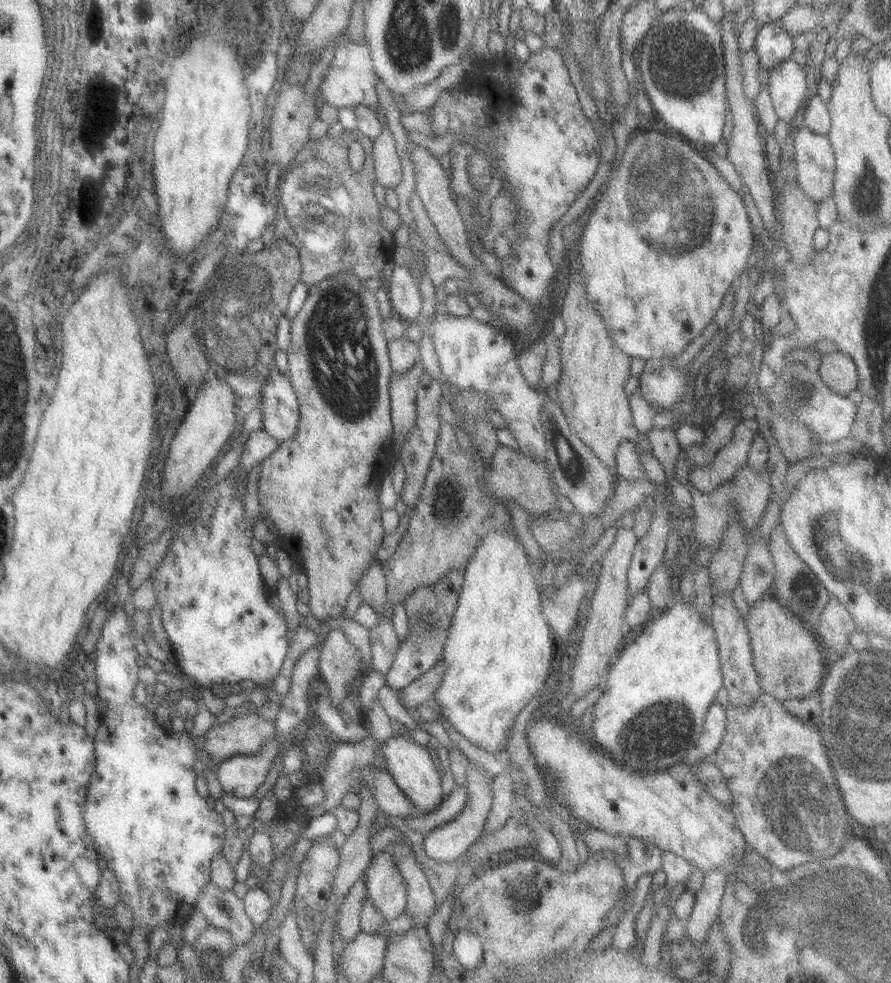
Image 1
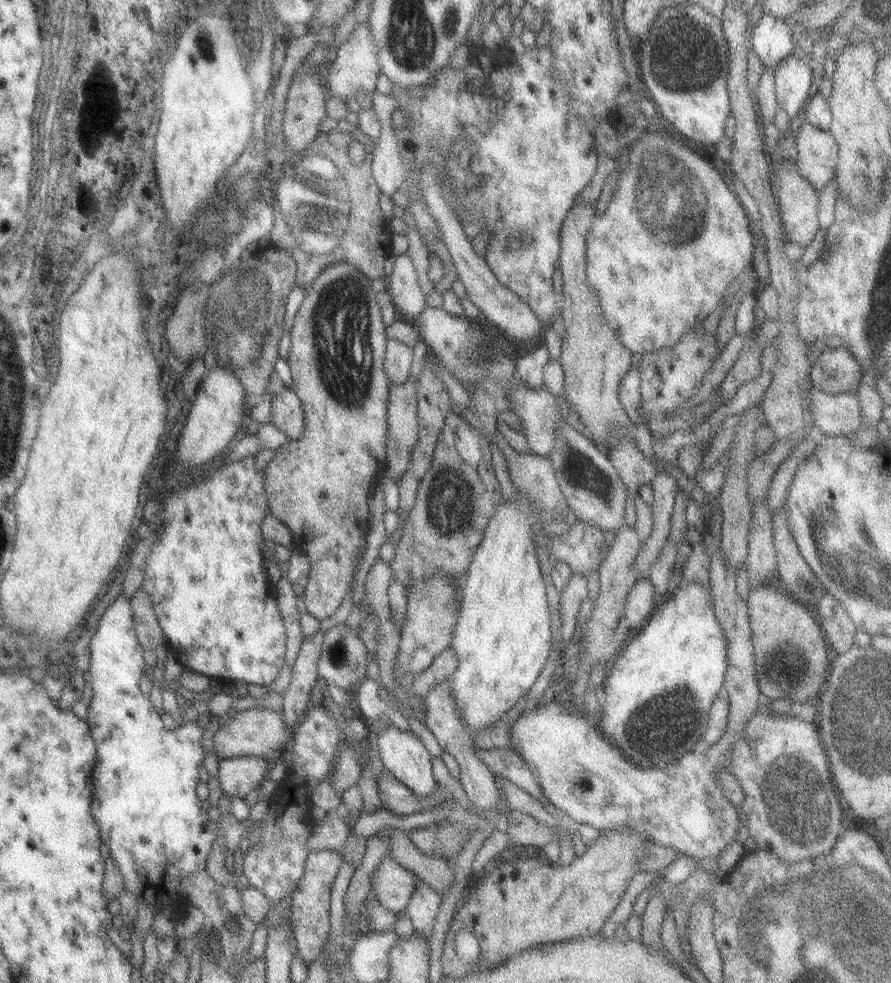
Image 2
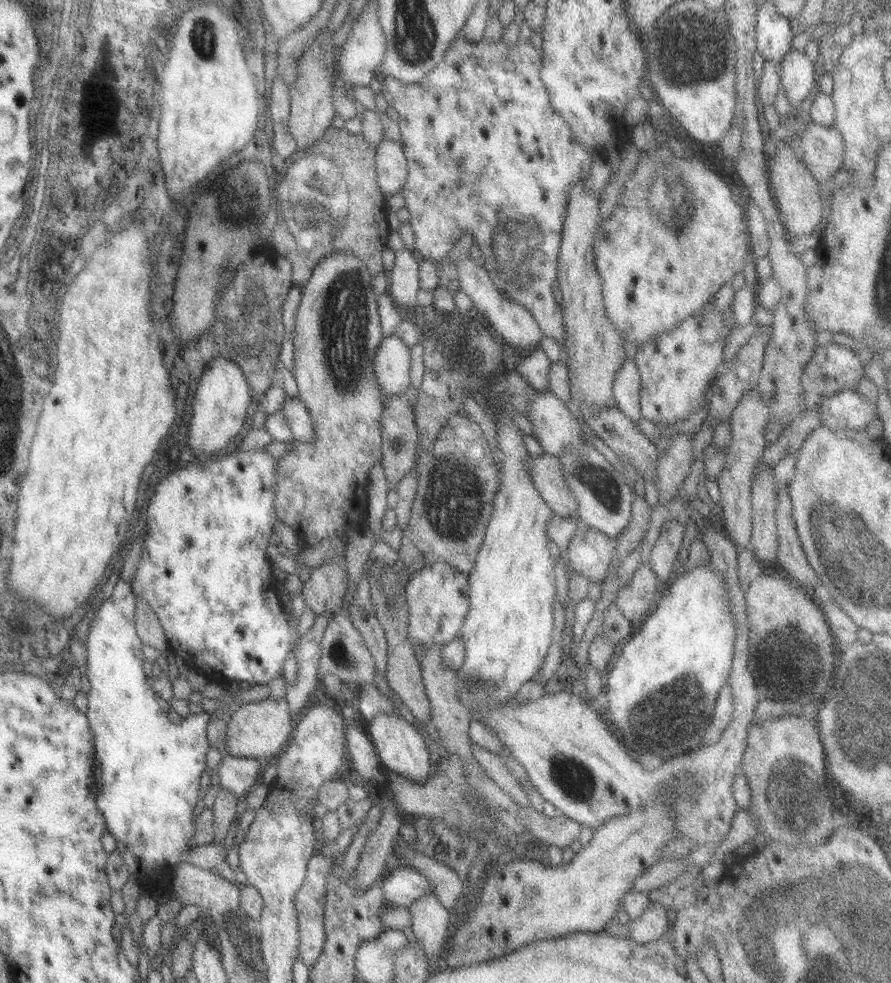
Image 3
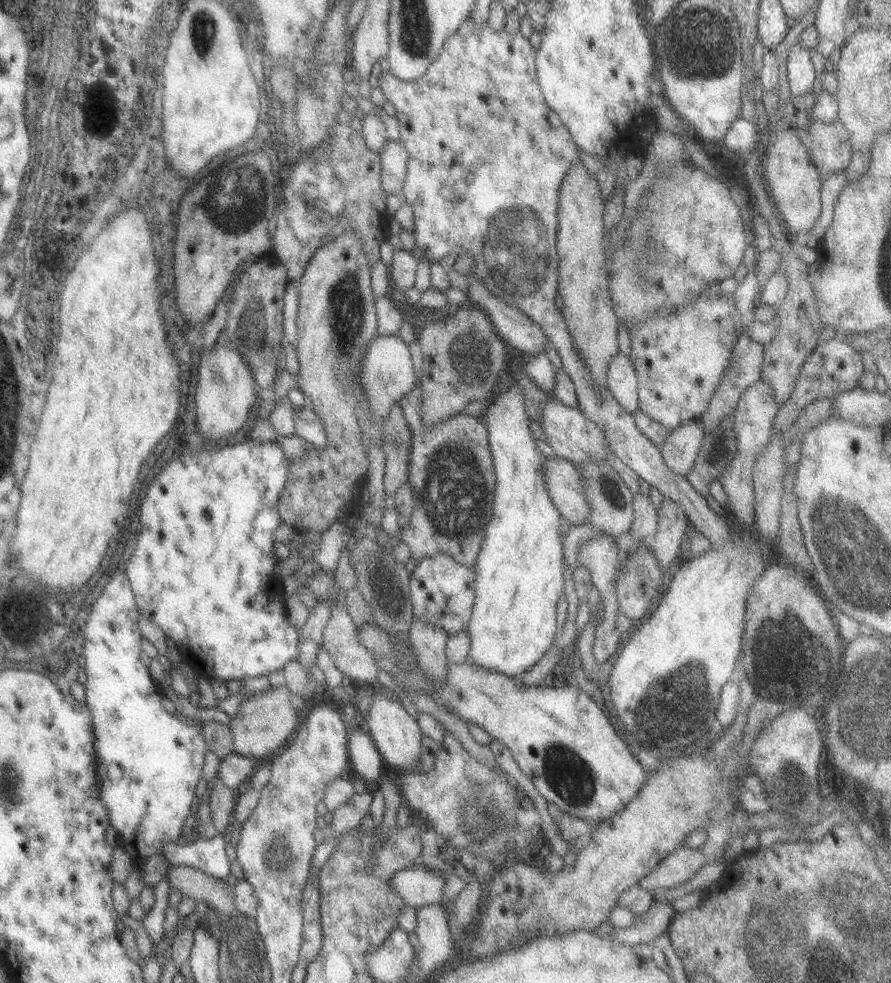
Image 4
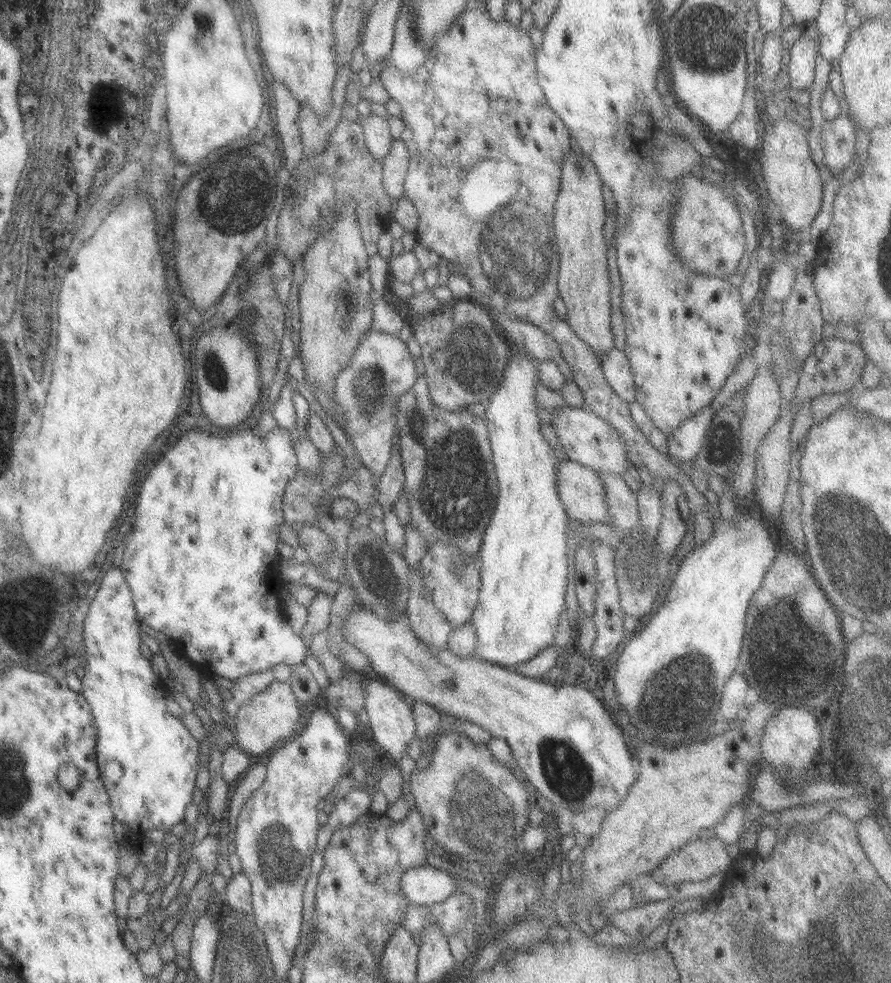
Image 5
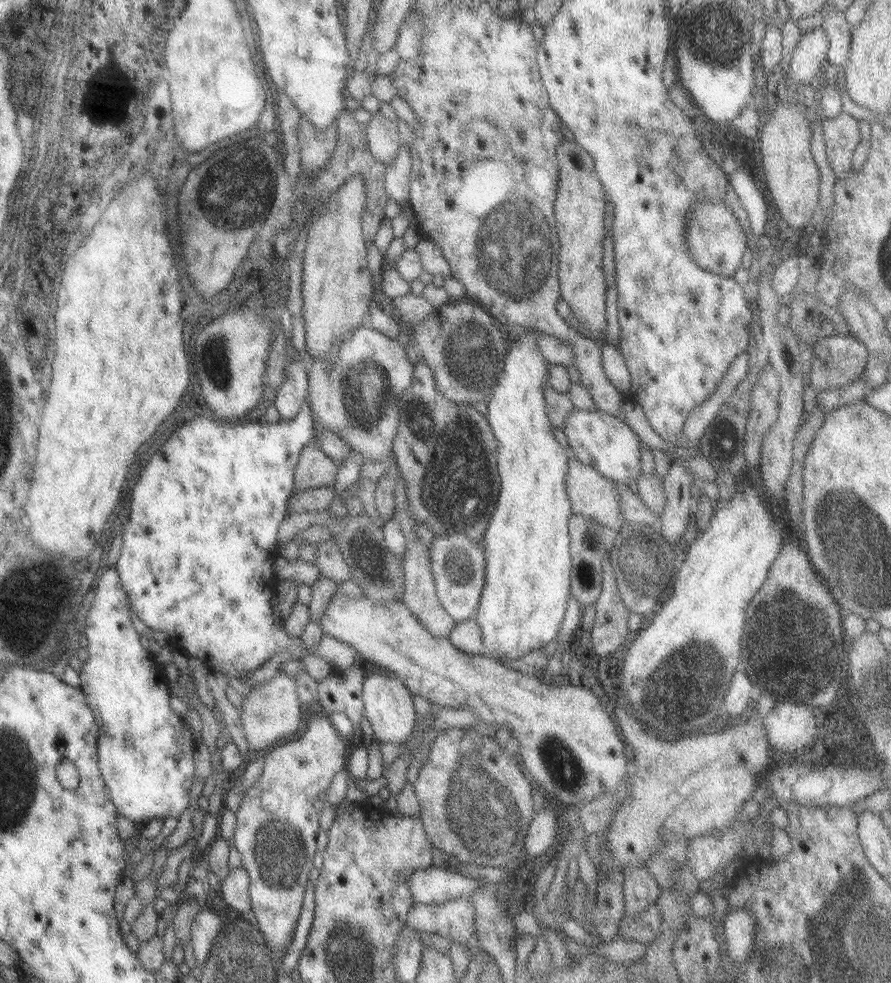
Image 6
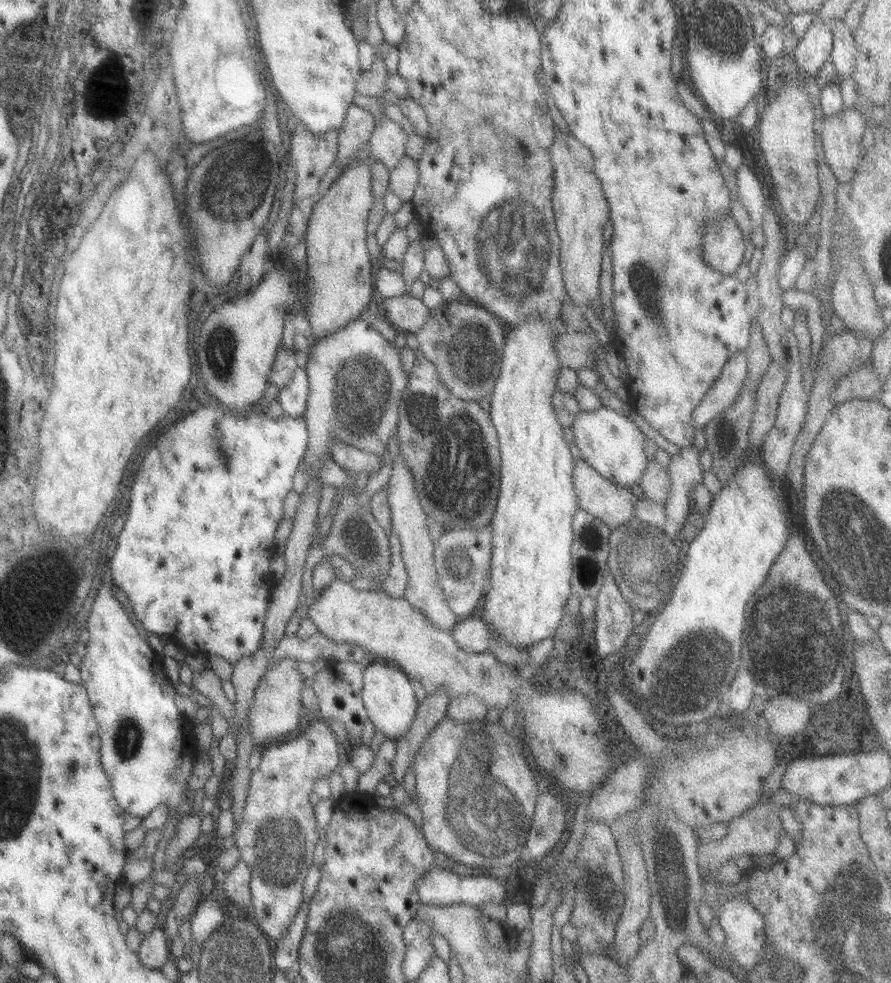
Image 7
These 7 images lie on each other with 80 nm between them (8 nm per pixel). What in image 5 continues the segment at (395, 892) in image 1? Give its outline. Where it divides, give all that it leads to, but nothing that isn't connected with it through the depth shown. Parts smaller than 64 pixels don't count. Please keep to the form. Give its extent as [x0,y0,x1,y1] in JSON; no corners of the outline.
[399,864,457,906]

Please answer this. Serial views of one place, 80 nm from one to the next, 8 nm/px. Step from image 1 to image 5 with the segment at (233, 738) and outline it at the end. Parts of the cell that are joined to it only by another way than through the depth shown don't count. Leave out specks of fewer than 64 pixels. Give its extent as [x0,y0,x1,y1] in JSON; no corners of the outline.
[232,680,299,757]

